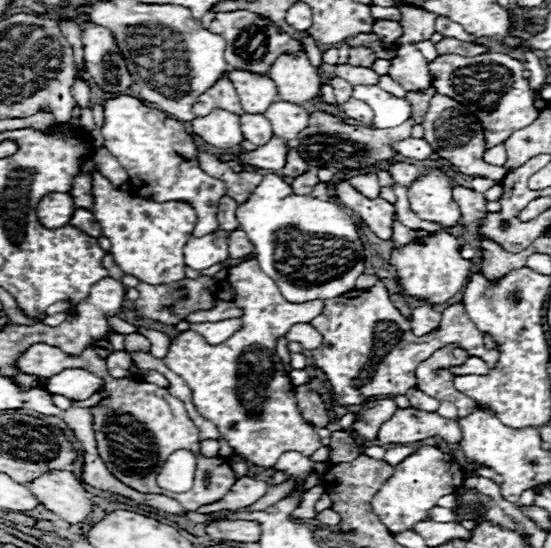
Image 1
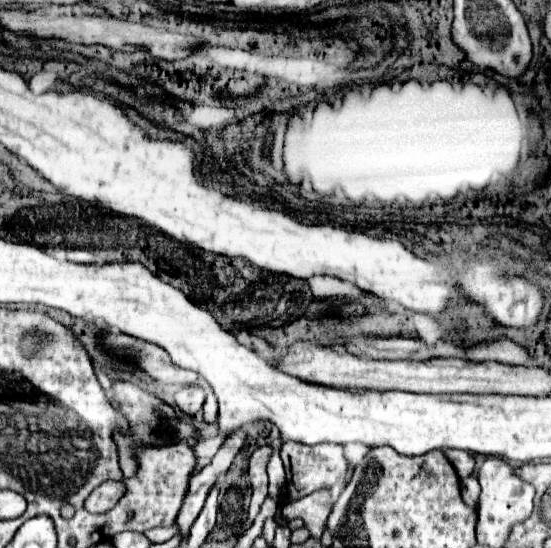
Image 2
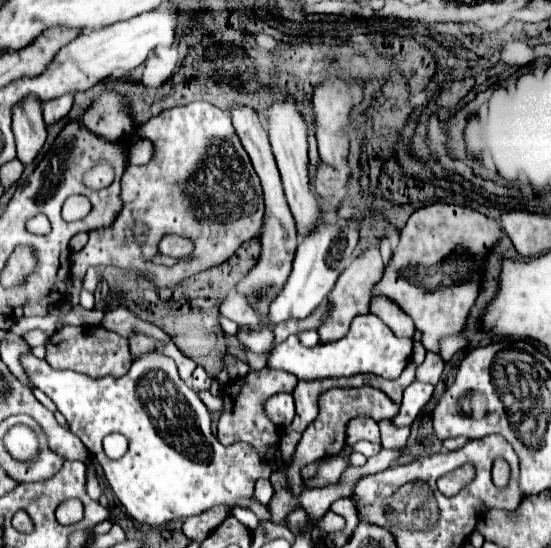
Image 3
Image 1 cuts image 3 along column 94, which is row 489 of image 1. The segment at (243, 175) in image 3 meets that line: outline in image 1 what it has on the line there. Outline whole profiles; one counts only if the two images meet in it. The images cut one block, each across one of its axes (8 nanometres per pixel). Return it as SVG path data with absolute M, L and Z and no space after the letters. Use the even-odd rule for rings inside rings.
M244 476L232 486L232 490L228 490L228 494L224 494L224 498L220 502L212 502L208 506L200 506L196 512L200 512L200 514L210 514L210 512L220 512L220 510L238 512L242 508L248 508L256 500L260 500L266 494L266 488L268 488L266 482L260 482L260 480Z

